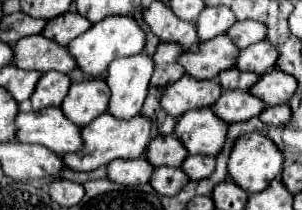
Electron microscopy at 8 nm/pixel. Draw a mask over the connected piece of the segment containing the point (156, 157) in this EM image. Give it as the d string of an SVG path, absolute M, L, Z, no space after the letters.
M175 134L169 136L157 136L149 148L147 148L147 160L153 166L181 166L187 158L187 150L183 150L183 144Z

